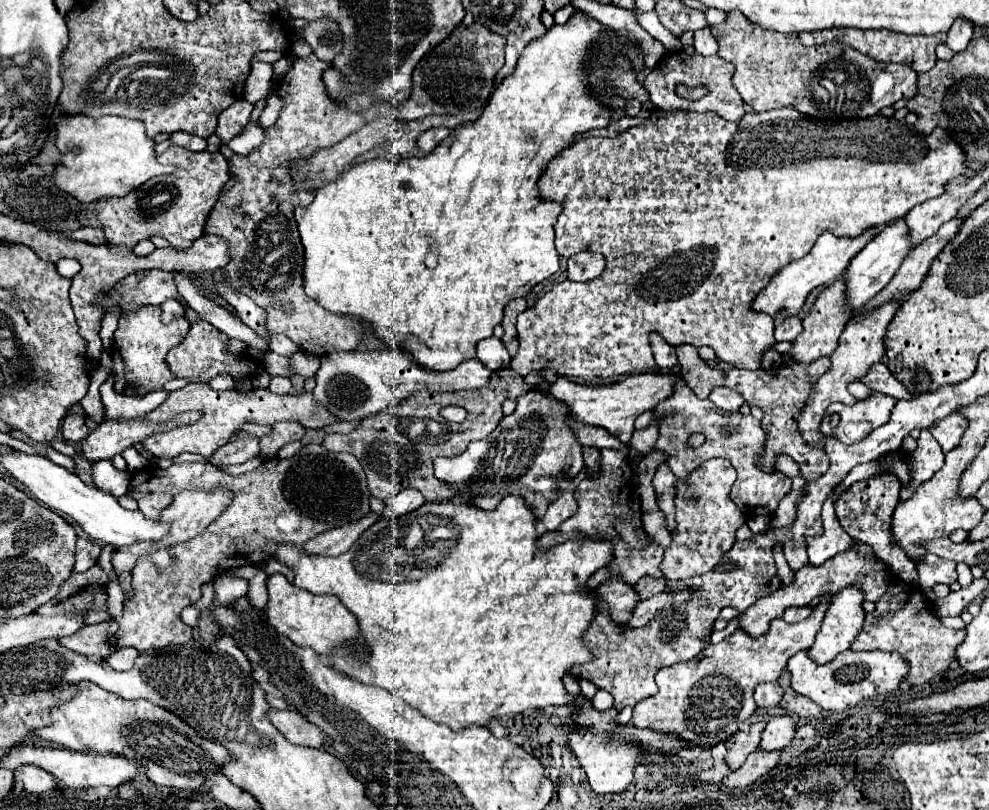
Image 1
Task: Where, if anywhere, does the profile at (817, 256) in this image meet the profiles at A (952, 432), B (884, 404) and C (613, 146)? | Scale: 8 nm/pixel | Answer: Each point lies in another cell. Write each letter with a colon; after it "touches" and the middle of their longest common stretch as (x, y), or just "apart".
A: apart
B: apart
C: touches (801, 258)

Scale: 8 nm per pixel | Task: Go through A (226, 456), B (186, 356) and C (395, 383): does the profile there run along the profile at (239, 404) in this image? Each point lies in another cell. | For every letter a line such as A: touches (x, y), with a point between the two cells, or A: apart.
A: touches (218, 448)
B: touches (200, 382)
C: touches (324, 406)

